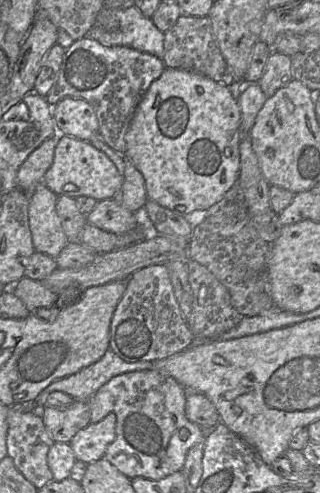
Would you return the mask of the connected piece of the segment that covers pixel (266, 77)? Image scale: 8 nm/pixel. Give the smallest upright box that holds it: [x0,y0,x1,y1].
[257,50,292,98]

